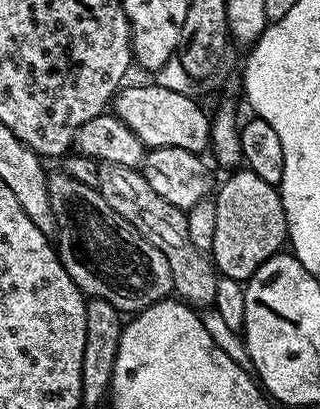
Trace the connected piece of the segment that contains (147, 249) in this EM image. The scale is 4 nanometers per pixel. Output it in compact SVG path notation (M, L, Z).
M63 170L51 171L46 185L56 221L58 257L83 294L110 302L122 314L137 314L174 292L168 258L120 218L97 187L85 185Z

